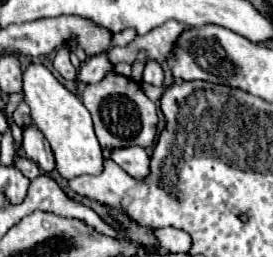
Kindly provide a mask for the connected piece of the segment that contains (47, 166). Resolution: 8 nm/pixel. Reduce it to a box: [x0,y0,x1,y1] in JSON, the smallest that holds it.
[23,126,55,172]

